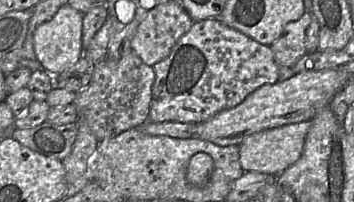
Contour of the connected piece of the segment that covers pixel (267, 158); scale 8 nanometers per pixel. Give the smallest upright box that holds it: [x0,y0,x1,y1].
[239,120,311,176]

